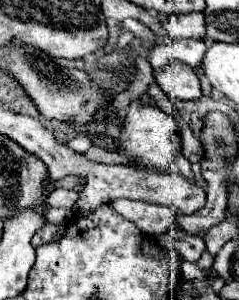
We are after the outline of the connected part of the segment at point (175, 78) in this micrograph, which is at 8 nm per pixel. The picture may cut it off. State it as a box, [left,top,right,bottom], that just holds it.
[154,60,202,100]

